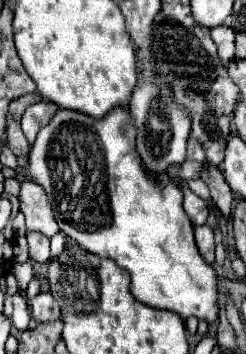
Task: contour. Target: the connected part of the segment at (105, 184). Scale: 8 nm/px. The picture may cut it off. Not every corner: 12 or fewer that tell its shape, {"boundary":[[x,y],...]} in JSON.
{"boundary":[[128,106],[58,108],[30,148],[60,230],[142,304],[218,318],[182,192]]}

